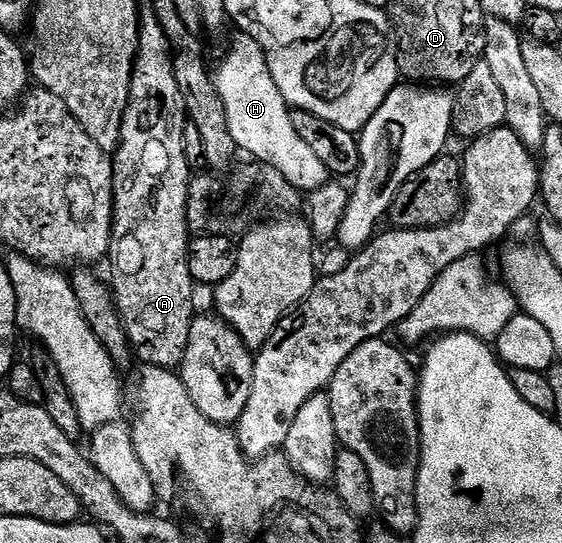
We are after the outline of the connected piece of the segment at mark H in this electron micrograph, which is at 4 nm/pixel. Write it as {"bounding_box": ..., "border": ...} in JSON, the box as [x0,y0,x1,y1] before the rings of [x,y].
{"bounding_box":[213,34,329,194],"border":[[[239,34],[239,37],[228,46],[219,69],[216,67],[213,75],[217,90],[221,94],[221,102],[225,102],[225,118],[229,122],[229,134],[233,134],[233,142],[240,153],[248,152],[251,155],[248,157],[252,161],[273,166],[273,170],[285,174],[287,181],[304,194],[310,194],[329,183],[325,162],[321,162],[321,158],[317,158],[317,154],[313,154],[313,149],[303,141],[301,134],[297,134],[297,129],[293,127],[292,109],[273,82],[261,46],[250,34]]]}

